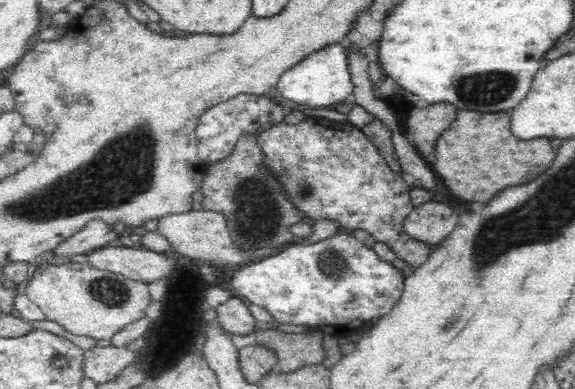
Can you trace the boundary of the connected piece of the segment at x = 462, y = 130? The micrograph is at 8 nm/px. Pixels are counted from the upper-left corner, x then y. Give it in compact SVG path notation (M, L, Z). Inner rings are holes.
M460 109L460 117L436 141L432 167L458 199L488 203L500 191L540 177L552 165L554 157L556 153L546 139L534 139L530 143L518 141L510 133L508 113L476 113Z

